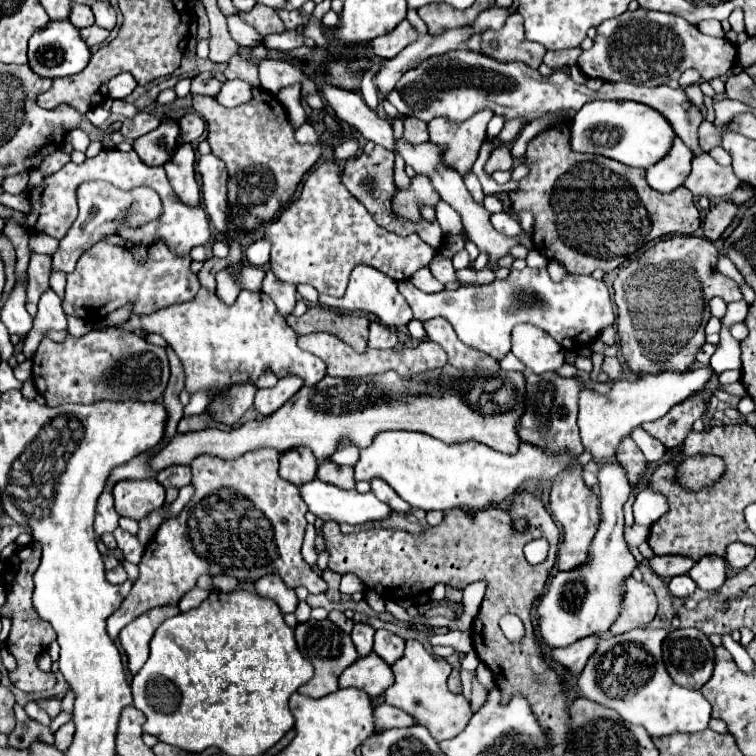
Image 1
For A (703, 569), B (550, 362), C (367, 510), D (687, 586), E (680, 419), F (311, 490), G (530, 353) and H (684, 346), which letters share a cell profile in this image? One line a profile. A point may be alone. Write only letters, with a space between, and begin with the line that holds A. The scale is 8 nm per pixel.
A
B G
C F
D
E
H

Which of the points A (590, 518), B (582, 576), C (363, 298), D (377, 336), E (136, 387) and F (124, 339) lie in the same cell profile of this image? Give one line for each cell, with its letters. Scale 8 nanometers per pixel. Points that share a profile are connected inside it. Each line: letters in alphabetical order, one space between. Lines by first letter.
A
B
C
D
E F

